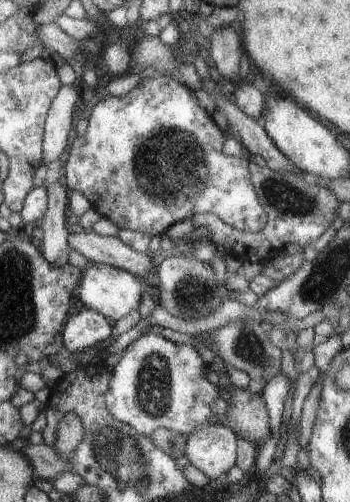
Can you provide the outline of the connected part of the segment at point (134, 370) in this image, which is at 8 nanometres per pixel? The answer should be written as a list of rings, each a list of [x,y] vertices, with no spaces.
[[[143,333],[131,341],[121,350],[110,371],[108,387],[104,393],[106,411],[114,421],[126,423],[142,435],[150,435],[154,429],[166,427],[187,436],[195,429],[195,425],[205,423],[205,419],[210,416],[210,402],[219,395],[218,388],[206,379],[208,367],[192,345],[178,345],[154,333]]]

